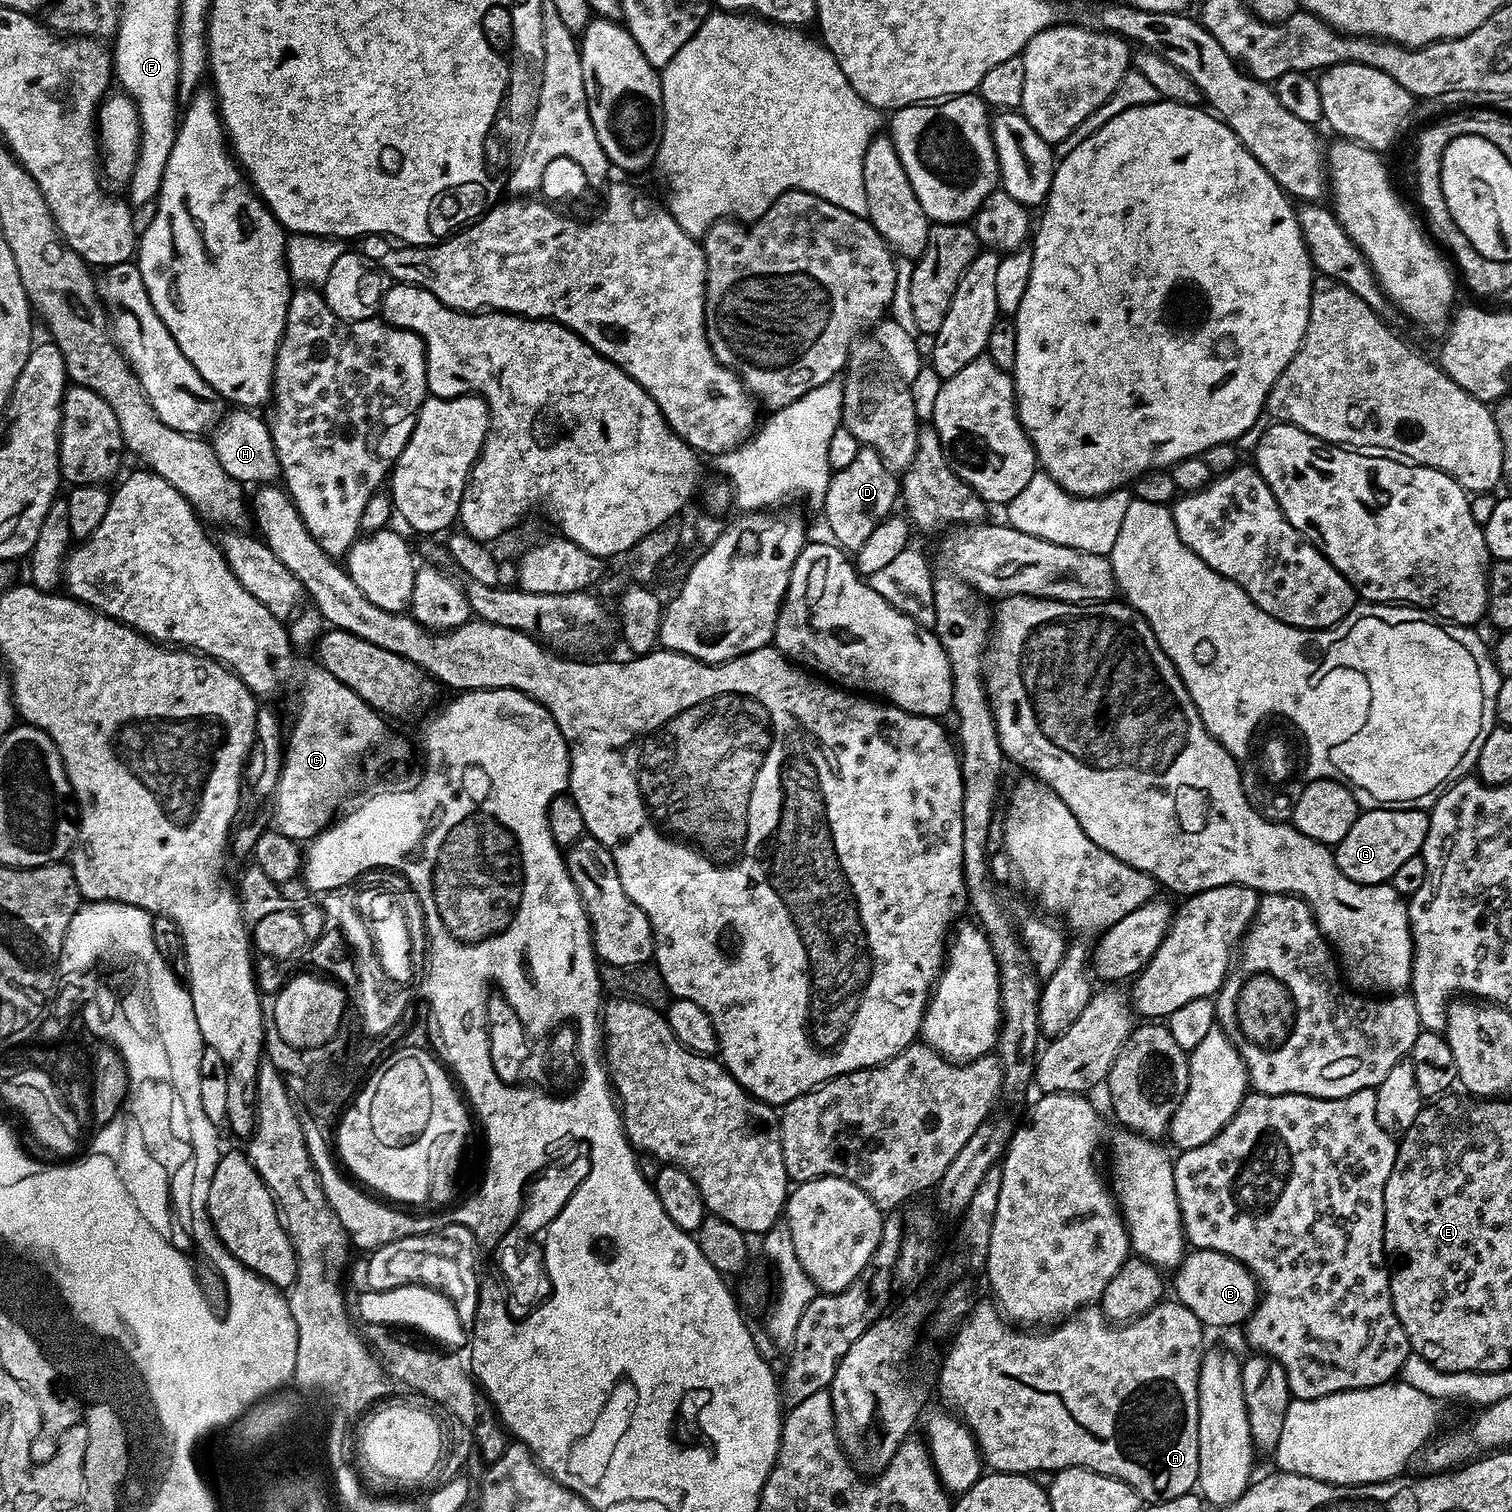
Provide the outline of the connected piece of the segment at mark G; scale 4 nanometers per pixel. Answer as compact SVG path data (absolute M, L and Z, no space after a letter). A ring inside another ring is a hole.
M1385 806L1382 808L1370 808L1361 811L1356 817L1354 826L1342 838L1342 842L1335 845L1336 864L1350 878L1359 884L1382 884L1391 881L1394 870L1406 862L1406 858L1417 855L1424 847L1424 838L1428 834L1428 812L1419 808L1407 806Z

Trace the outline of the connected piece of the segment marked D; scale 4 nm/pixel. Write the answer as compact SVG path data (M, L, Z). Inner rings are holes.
M860 447L854 462L846 470L832 473L828 489L824 495L822 515L832 531L831 539L839 544L845 553L854 554L874 534L874 530L887 520L892 508L898 504L902 484L884 459L873 448ZM892 508L892 509L891 509Z

